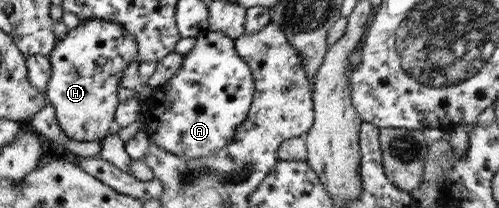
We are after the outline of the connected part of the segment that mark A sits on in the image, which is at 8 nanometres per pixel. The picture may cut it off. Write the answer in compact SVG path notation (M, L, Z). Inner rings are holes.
M209 30L197 37L175 76L146 98L149 112L145 130L150 141L189 161L209 157L234 139L238 127L246 120L255 93L251 69L239 56L234 40L224 33Z

